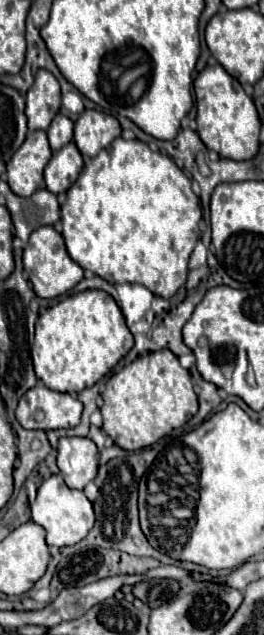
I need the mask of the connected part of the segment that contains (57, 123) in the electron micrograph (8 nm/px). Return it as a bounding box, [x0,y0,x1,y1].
[47,113,73,151]

